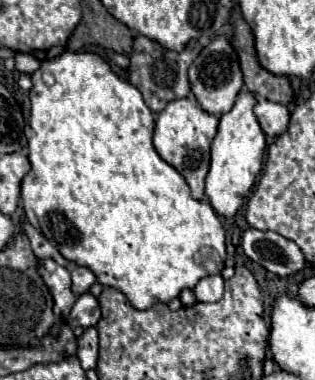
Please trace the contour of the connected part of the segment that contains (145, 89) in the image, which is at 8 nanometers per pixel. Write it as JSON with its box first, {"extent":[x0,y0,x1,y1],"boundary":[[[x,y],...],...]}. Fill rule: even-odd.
{"extent":[127,36,199,112],"boundary":[[[137,36],[135,38],[135,46],[133,46],[133,54],[131,54],[131,68],[127,70],[127,80],[139,88],[139,92],[143,94],[145,104],[153,110],[153,112],[161,112],[169,102],[177,100],[177,98],[185,98],[191,92],[189,86],[189,78],[187,78],[187,68],[191,66],[193,58],[199,52],[199,44],[195,44],[195,48],[187,48],[183,52],[173,52],[163,48],[159,42],[153,42],[145,36]]]}

